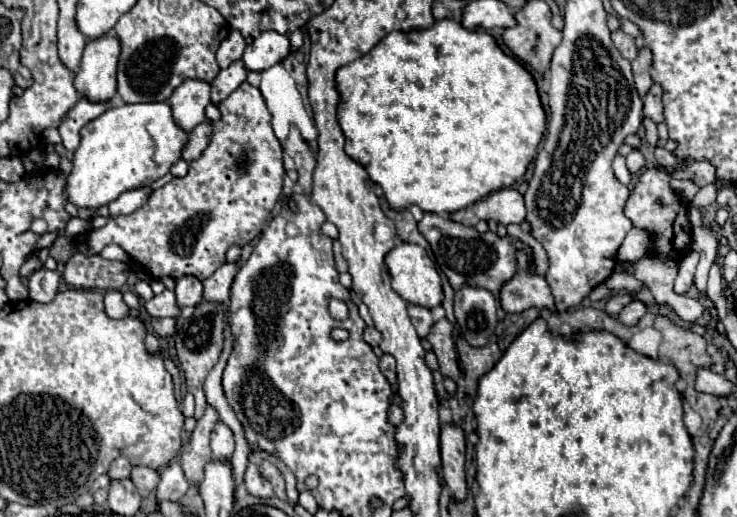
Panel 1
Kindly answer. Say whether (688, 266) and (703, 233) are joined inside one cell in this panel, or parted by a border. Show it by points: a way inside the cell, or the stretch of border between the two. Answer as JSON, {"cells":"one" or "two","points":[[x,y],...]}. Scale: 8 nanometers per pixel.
{"cells":"two","points":[[690,251],[694,251],[699,254],[699,262],[696,266],[693,283]]}

